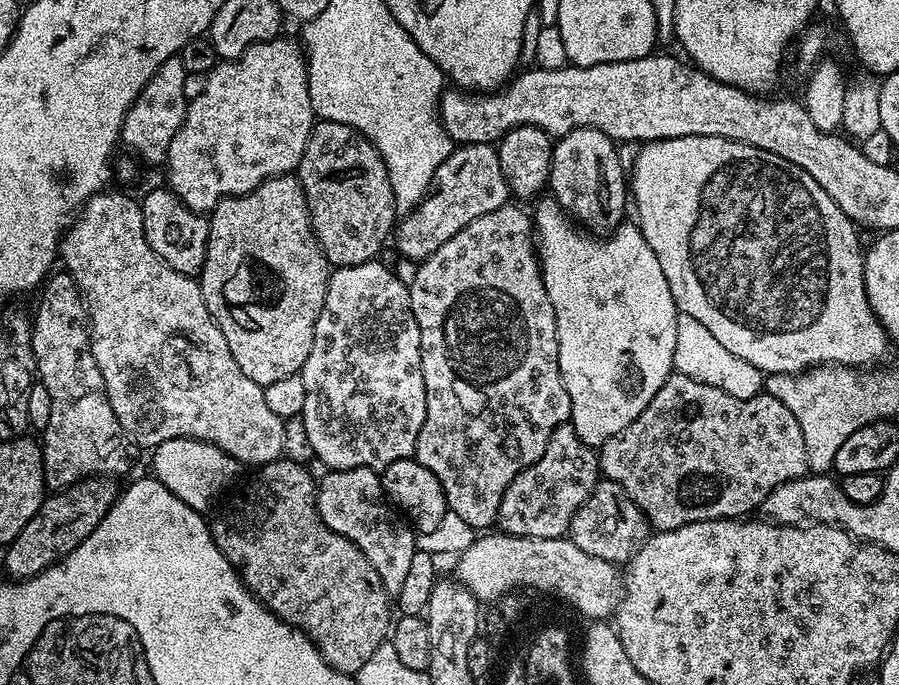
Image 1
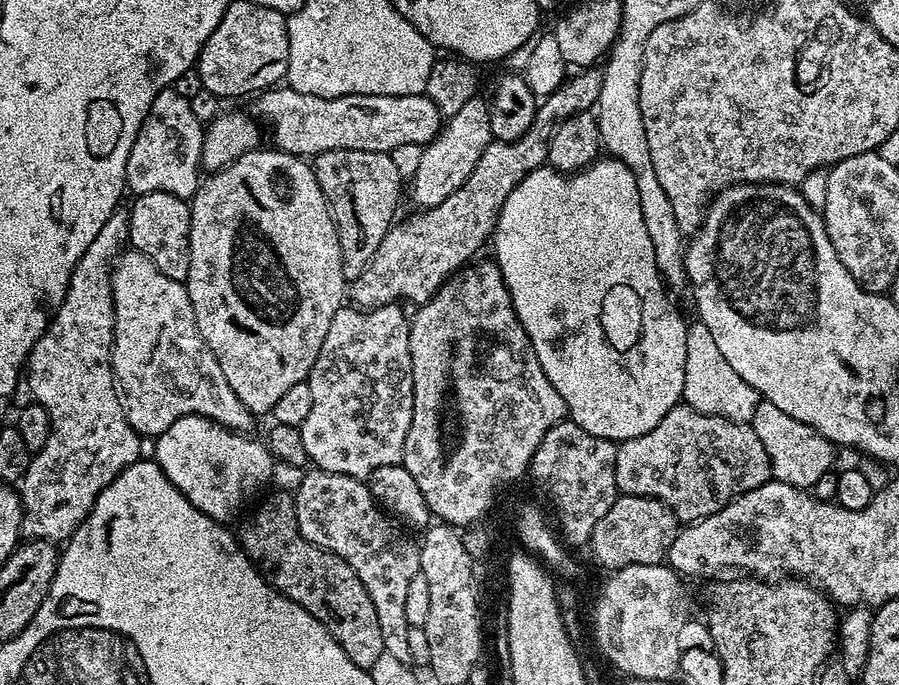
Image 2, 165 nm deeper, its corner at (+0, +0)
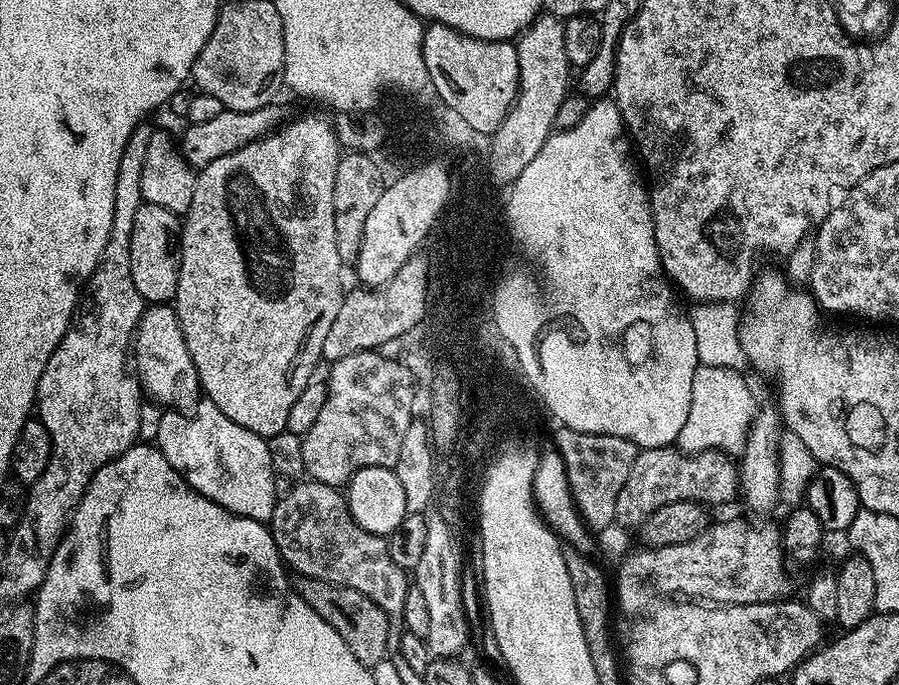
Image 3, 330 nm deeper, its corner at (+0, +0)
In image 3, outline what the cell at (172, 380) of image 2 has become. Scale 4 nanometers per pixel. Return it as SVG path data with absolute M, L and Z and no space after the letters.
M153 304L145 307L144 313L140 315L140 321L136 327L134 337L134 372L140 381L140 387L145 393L148 392L163 407L168 410L184 410L195 405L201 399L202 389L198 370L194 366L194 358L190 358L190 350L186 346L186 340L180 329L180 323L176 317L175 307L165 304Z

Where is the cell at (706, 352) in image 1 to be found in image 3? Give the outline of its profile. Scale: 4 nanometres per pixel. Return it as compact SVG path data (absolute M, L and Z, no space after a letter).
M701 364L694 374L694 386L690 390L690 414L686 414L686 423L678 434L676 444L682 452L726 452L740 454L747 444L748 432L751 430L752 420L758 411L758 403L752 397L752 388L740 377L741 373L726 366L712 366Z

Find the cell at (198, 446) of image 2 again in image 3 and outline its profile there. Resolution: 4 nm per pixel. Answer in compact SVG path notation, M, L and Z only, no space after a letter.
M207 398L201 399L194 411L193 416L184 416L188 414L180 410L165 411L156 424L155 447L198 494L239 516L271 521L278 499L278 477L272 469L267 439L230 422Z

